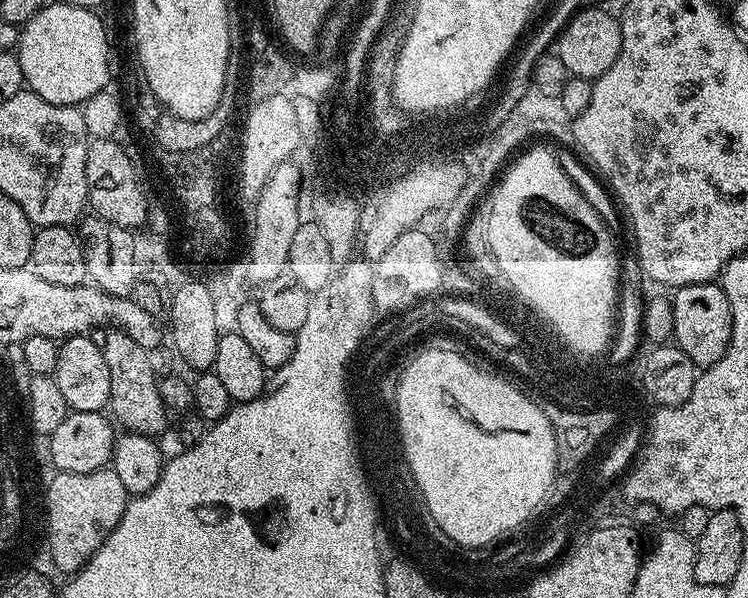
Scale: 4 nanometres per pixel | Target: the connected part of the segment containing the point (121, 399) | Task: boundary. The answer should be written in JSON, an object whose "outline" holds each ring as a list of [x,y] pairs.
{"outline":[[[108,330],[103,348],[106,366],[110,369],[110,412],[121,429],[143,436],[159,437],[164,428],[165,404],[160,397],[158,373],[152,365],[149,349],[138,346],[123,330]]]}

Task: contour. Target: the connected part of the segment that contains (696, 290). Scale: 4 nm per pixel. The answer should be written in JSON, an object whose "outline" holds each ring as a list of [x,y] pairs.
{"outline":[[[719,283],[695,284],[675,289],[671,297],[674,310],[674,344],[683,350],[697,369],[714,366],[730,346],[732,307]]]}

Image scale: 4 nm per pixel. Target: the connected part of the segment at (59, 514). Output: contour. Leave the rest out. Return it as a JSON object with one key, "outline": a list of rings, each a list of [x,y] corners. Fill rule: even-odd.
{"outline":[[[110,466],[94,470],[91,476],[60,476],[60,479],[52,484],[51,490],[52,552],[60,566],[76,572],[76,565],[80,564],[84,557],[90,559],[102,546],[104,539],[118,526],[129,499],[126,486],[122,486],[122,478],[118,478],[118,474]]]}

